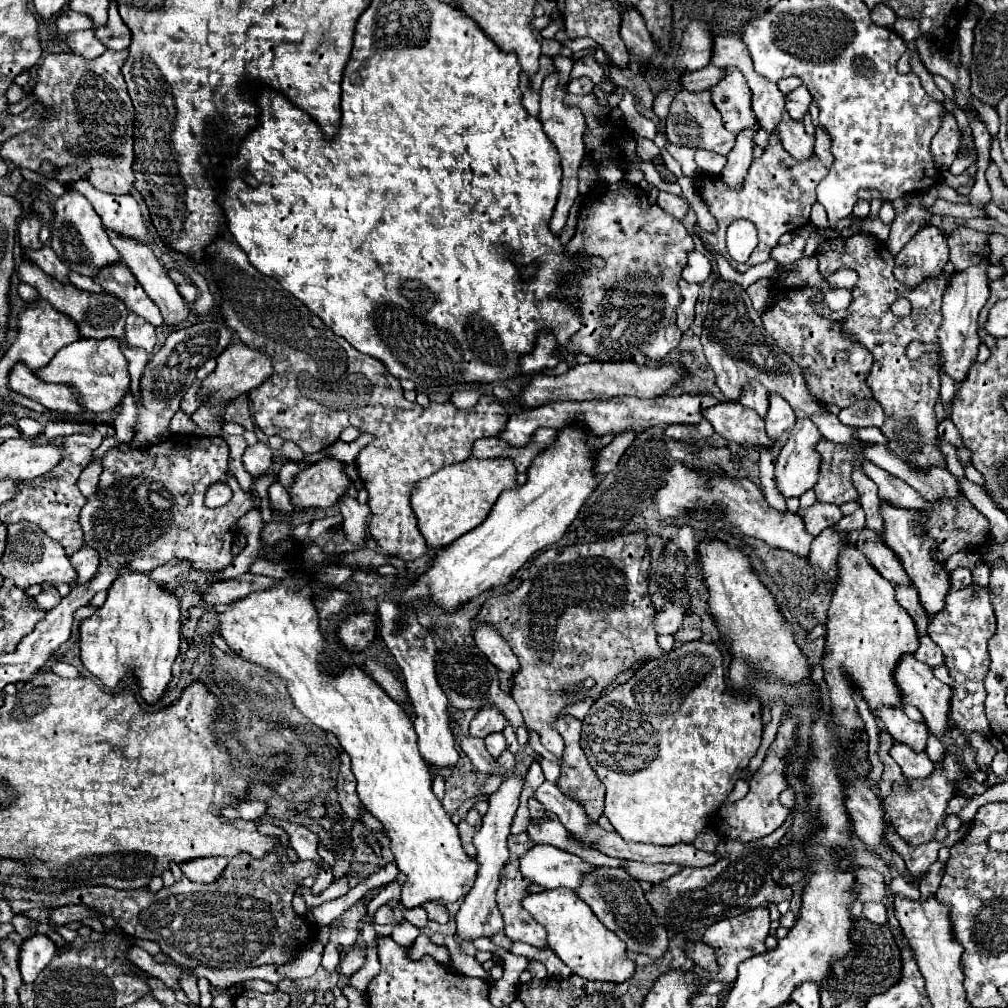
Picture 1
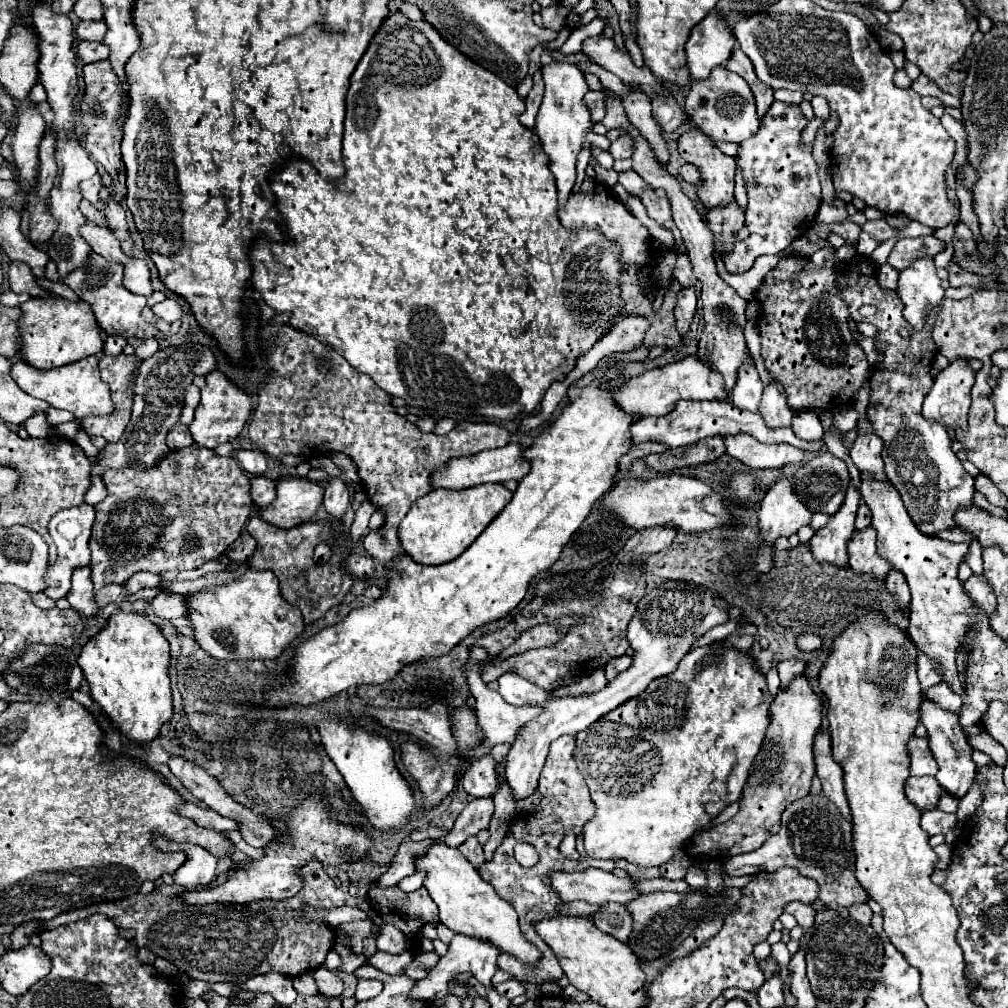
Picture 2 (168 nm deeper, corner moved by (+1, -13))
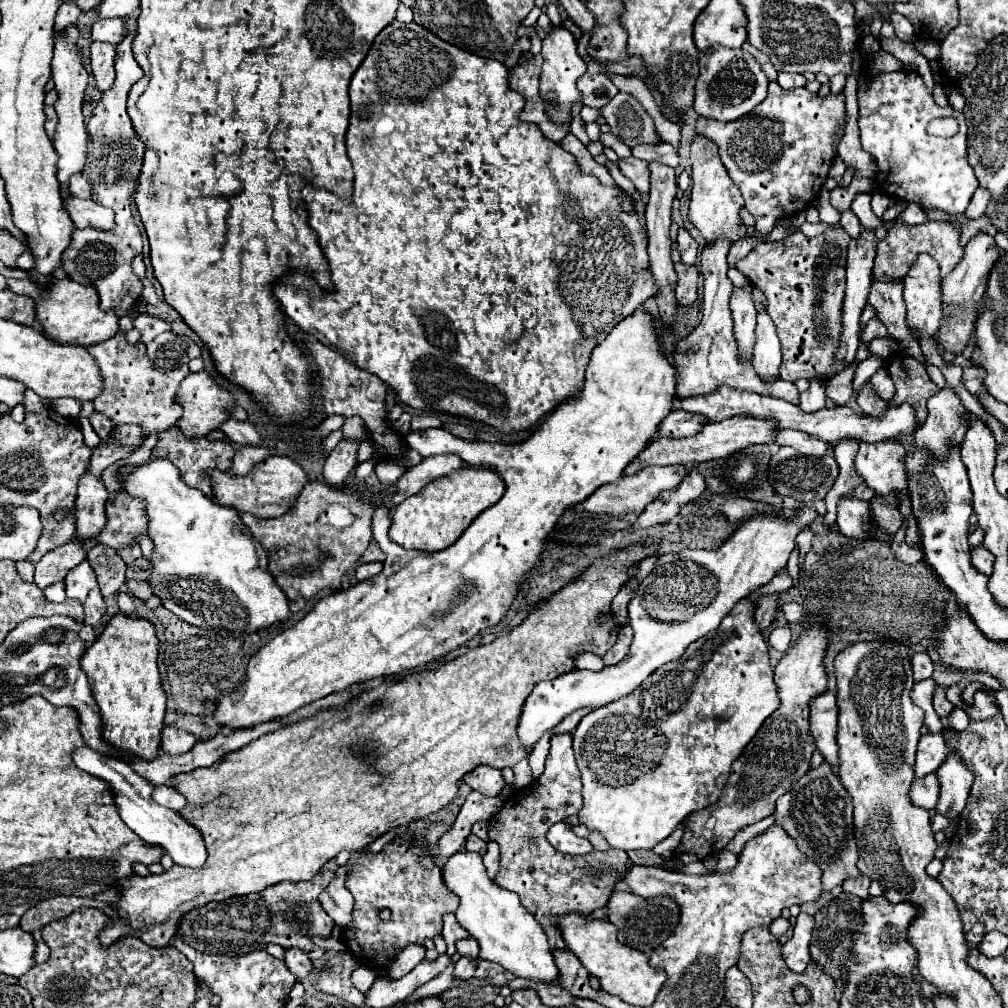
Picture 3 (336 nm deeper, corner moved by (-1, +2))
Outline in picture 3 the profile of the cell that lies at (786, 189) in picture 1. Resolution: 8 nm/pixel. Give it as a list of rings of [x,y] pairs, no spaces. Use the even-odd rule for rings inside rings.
[[[778,81],[768,85],[768,95],[760,105],[736,121],[722,123],[704,117],[696,121],[696,135],[718,145],[728,177],[740,189],[746,209],[756,217],[758,237],[746,237],[730,247],[730,267],[746,257],[748,249],[760,243],[778,219],[798,213],[816,201],[832,167],[832,159],[836,157],[834,141],[844,135],[844,125],[844,93],[830,93],[822,97],[818,93],[810,93],[806,87],[786,91],[778,85]]]

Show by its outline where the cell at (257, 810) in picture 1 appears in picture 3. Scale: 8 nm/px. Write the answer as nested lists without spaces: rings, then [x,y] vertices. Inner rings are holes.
[[[162,785],[162,787],[156,787],[152,791],[152,799],[162,805],[162,807],[168,807],[168,809],[174,809],[174,811],[180,811],[184,805],[186,805],[186,797],[176,793],[176,789],[168,787],[168,785]]]

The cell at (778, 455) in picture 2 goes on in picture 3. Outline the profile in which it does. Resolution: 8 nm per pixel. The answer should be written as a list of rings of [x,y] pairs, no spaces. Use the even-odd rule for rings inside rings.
[[[782,429],[776,435],[778,445],[790,445],[794,449],[798,449],[804,455],[812,455],[812,457],[824,457],[828,453],[828,443],[804,433],[804,431],[792,431],[792,429]]]

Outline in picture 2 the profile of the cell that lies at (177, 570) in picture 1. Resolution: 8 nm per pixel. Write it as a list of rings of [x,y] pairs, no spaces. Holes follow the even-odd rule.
[[[136,572],[134,578],[130,578],[126,582],[130,594],[136,594],[142,588],[158,588],[160,586],[160,576],[152,574],[152,572]]]

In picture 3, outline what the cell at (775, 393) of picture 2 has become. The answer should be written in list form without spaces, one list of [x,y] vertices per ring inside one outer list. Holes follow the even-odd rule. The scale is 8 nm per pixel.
[[[766,309],[758,311],[758,323],[756,323],[756,345],[754,345],[754,369],[764,381],[778,379],[778,367],[780,367],[780,341],[774,329],[774,323]]]

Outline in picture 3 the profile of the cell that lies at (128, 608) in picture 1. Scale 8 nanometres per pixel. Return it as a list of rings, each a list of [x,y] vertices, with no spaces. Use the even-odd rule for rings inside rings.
[[[114,615],[104,631],[98,635],[94,645],[82,657],[82,671],[88,677],[96,705],[102,717],[102,739],[114,747],[114,755],[120,761],[130,763],[134,757],[142,761],[152,761],[160,751],[160,731],[166,713],[166,693],[160,685],[158,673],[158,639],[154,625],[146,619],[132,619],[128,615]]]

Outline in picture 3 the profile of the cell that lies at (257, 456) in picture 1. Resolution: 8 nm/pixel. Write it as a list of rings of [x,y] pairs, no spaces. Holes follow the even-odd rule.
[[[230,417],[220,425],[220,431],[236,445],[258,445],[260,443],[260,435],[256,433],[250,421],[236,421],[234,417]]]

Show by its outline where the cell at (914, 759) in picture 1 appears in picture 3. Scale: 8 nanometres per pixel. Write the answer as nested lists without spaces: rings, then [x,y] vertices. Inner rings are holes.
[[[928,775],[924,779],[914,781],[914,785],[910,789],[910,799],[916,807],[922,807],[922,809],[930,811],[930,809],[936,807],[938,791],[940,791],[940,785],[938,785],[936,775]]]

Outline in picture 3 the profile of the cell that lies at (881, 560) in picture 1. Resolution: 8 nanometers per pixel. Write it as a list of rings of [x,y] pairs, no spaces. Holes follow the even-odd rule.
[[[842,497],[838,501],[838,531],[850,539],[874,537],[878,541],[890,541],[882,531],[874,531],[868,527],[870,521],[870,503],[856,497]]]

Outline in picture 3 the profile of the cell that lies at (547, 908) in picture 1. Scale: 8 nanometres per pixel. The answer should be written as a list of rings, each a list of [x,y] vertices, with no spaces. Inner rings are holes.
[[[572,913],[560,919],[560,933],[566,941],[566,947],[580,959],[580,963],[590,971],[590,975],[596,975],[600,979],[600,985],[606,993],[622,999],[628,1005],[652,1005],[660,987],[666,981],[666,973],[664,969],[654,969],[644,953],[618,943],[616,927],[612,927],[612,923],[588,921],[588,917]]]

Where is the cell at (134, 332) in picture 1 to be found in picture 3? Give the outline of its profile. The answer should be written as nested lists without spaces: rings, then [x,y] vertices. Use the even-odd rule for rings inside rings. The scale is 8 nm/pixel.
[[[142,313],[134,319],[134,327],[140,331],[142,335],[142,343],[150,343],[154,337],[158,337],[160,333],[164,333],[168,327],[164,325],[162,319],[154,317],[154,315],[148,315],[148,313]]]

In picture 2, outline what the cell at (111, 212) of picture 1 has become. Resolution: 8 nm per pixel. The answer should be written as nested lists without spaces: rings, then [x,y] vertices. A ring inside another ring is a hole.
[[[82,200],[82,202],[80,202],[80,212],[86,216],[86,220],[96,222],[96,224],[102,226],[102,228],[108,228],[108,220],[106,220],[104,212],[100,212],[100,210],[98,210],[96,206],[92,206],[88,200]]]

